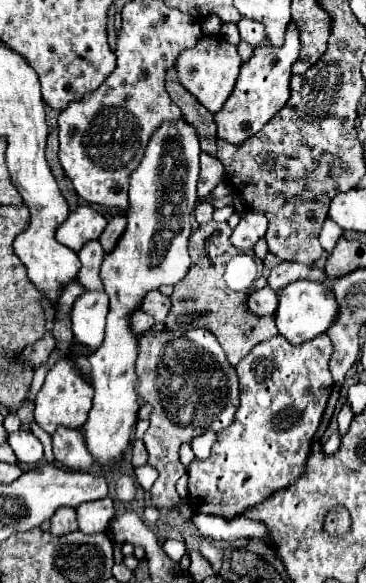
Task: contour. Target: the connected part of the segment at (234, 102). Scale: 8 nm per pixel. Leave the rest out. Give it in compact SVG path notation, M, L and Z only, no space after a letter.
M293 20L289 22L285 44L279 50L275 50L275 46L267 46L267 38L261 46L255 48L251 60L241 66L241 74L225 106L221 108L221 112L215 114L219 140L227 140L231 144L245 142L247 138L257 134L265 126L265 122L269 122L287 104L287 98L291 94L289 90L289 80L293 74L291 66L299 58L299 52L301 52L301 42L299 42L297 24Z

